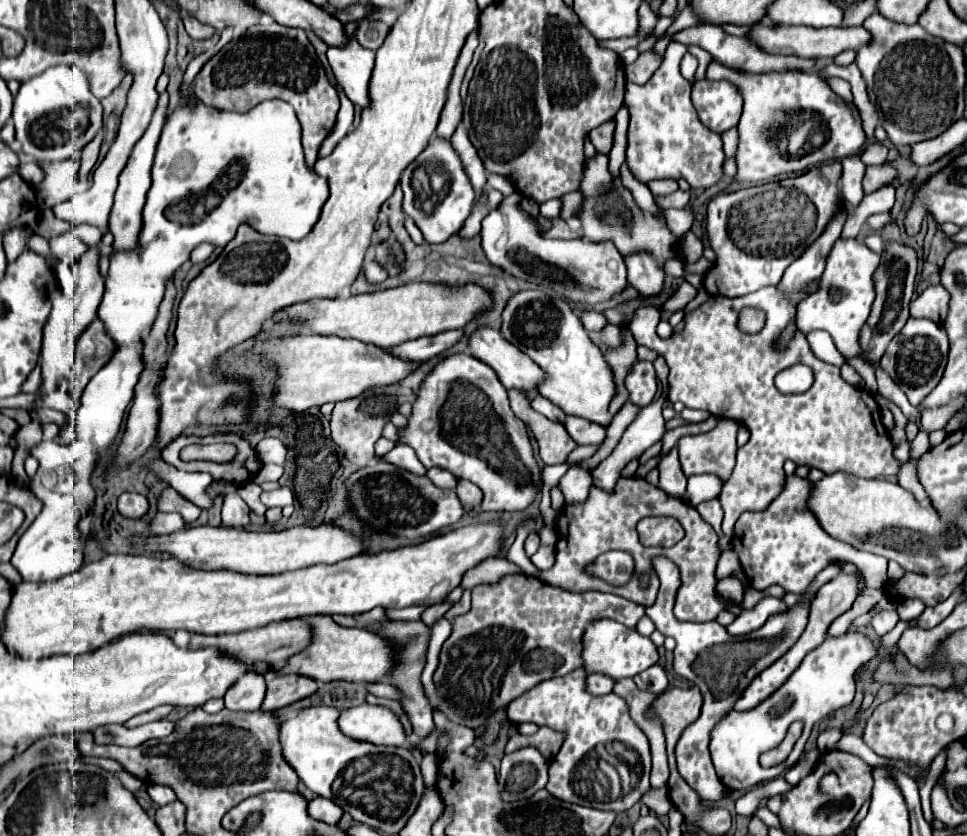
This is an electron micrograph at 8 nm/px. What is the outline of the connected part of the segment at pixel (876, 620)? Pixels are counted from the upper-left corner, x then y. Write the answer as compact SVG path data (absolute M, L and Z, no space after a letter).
M879 610L879 612L871 618L871 626L875 628L875 632L877 632L879 636L883 636L883 634L887 634L887 632L897 624L897 620L899 620L899 616L897 616L895 610Z

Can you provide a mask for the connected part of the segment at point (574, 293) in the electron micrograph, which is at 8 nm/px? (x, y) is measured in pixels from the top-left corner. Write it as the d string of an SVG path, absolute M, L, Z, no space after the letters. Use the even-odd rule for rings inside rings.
M519 192L507 196L497 210L491 210L482 220L481 245L491 264L511 272L517 278L535 282L545 288L557 288L559 298L583 304L607 302L627 286L627 268L615 244L585 242L585 240L545 240L531 216L517 208Z

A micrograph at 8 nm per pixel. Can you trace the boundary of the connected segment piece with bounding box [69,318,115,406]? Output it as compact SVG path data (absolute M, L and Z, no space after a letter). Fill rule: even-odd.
M99 318L93 320L77 342L75 362L73 362L73 370L69 374L71 398L73 398L75 406L79 406L79 398L83 394L85 386L89 384L89 380L109 362L113 352L115 352L115 344L107 336L103 322Z

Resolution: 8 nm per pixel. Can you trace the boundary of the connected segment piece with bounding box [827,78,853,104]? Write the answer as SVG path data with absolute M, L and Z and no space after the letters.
M827 78L827 84L829 84L831 90L833 90L835 94L839 94L845 102L853 104L853 94L851 94L849 82L845 82L845 80L841 80L841 78Z

